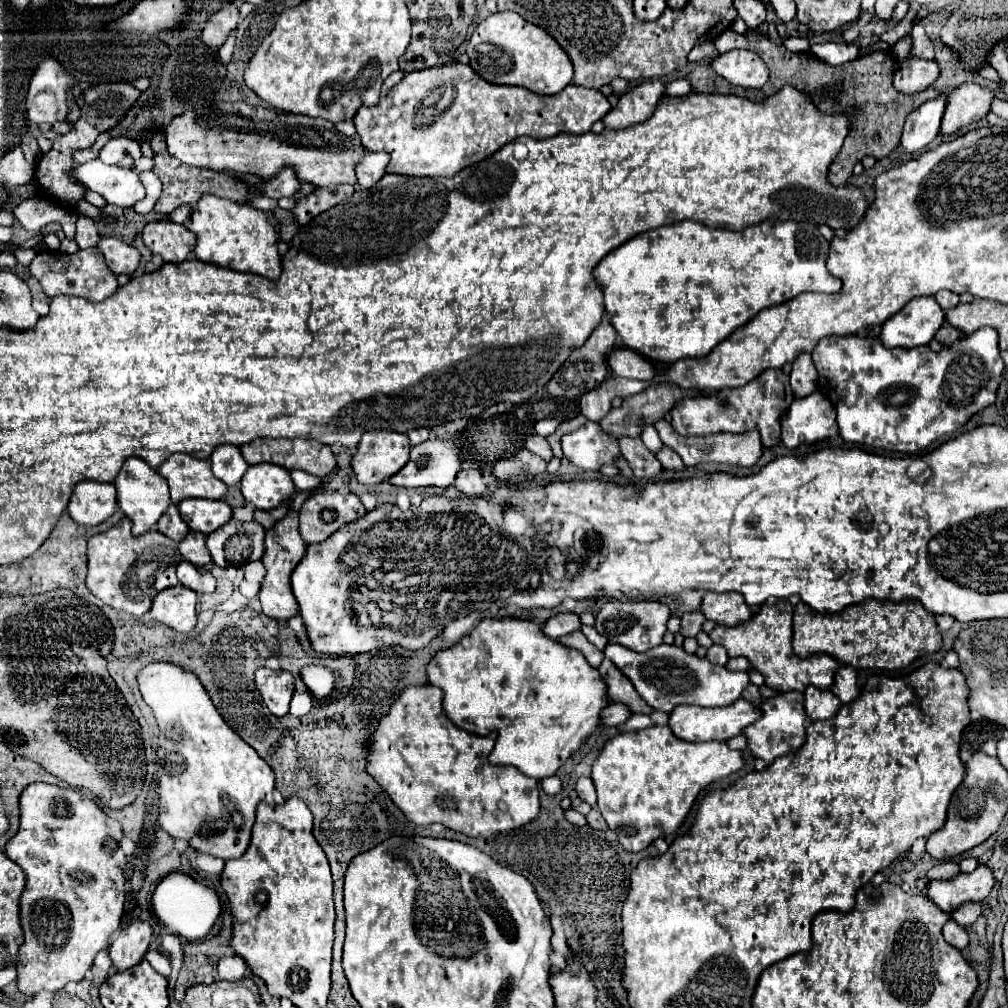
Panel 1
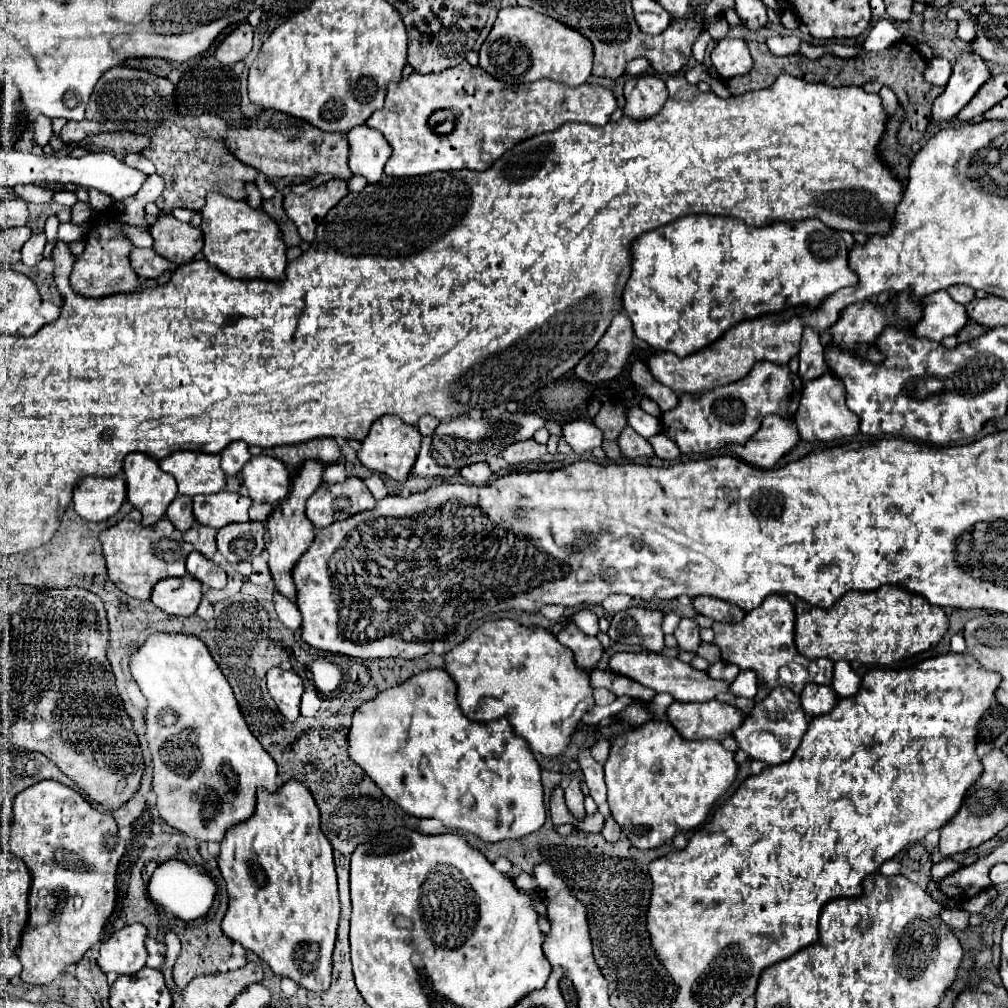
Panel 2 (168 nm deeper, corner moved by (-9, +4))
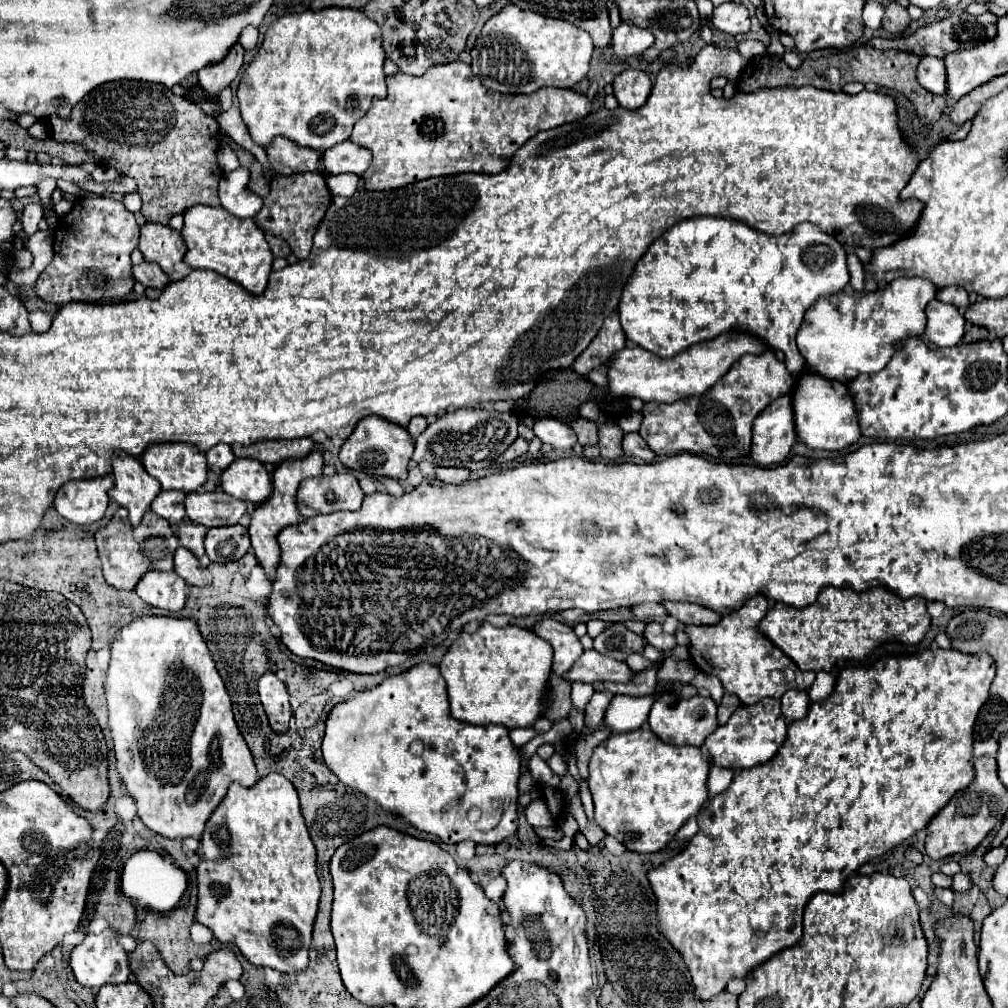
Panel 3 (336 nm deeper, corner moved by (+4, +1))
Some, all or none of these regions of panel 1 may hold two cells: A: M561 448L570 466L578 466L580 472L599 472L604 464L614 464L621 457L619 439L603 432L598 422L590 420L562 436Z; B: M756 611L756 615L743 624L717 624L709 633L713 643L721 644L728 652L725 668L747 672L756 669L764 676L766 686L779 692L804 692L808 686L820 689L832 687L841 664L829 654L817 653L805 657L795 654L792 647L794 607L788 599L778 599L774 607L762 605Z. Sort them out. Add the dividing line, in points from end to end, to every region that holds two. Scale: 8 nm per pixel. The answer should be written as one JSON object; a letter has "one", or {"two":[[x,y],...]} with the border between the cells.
{"A":"one","B":{"two":[[729,657],[742,655],[754,669]]}}

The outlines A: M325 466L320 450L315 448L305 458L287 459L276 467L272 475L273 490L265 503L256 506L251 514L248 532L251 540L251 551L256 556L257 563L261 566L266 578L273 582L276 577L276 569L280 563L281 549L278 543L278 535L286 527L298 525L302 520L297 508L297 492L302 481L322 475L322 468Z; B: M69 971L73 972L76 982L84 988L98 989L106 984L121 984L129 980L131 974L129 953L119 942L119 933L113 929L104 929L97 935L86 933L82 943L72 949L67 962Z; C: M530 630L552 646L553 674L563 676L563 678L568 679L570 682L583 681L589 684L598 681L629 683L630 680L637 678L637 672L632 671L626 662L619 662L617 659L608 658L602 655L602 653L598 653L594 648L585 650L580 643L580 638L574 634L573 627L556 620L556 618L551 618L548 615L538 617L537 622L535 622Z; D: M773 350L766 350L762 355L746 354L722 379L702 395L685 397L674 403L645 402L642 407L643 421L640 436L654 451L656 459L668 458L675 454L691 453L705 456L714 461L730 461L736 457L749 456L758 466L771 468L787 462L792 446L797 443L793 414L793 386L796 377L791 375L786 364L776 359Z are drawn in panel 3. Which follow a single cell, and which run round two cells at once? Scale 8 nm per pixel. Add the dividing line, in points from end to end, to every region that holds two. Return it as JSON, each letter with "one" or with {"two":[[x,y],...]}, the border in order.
{"A":"one","B":"one","C":{"two":[[585,650],[573,663],[563,676]]},"D":{"two":[[791,393],[778,396],[752,421],[748,455]]}}

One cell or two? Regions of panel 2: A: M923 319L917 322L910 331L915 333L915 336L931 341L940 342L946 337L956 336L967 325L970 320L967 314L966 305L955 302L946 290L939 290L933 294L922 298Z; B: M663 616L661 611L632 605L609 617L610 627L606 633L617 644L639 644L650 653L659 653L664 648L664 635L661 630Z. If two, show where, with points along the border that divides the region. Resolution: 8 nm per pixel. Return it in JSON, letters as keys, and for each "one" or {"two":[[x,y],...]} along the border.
{"A":"one","B":"one"}

